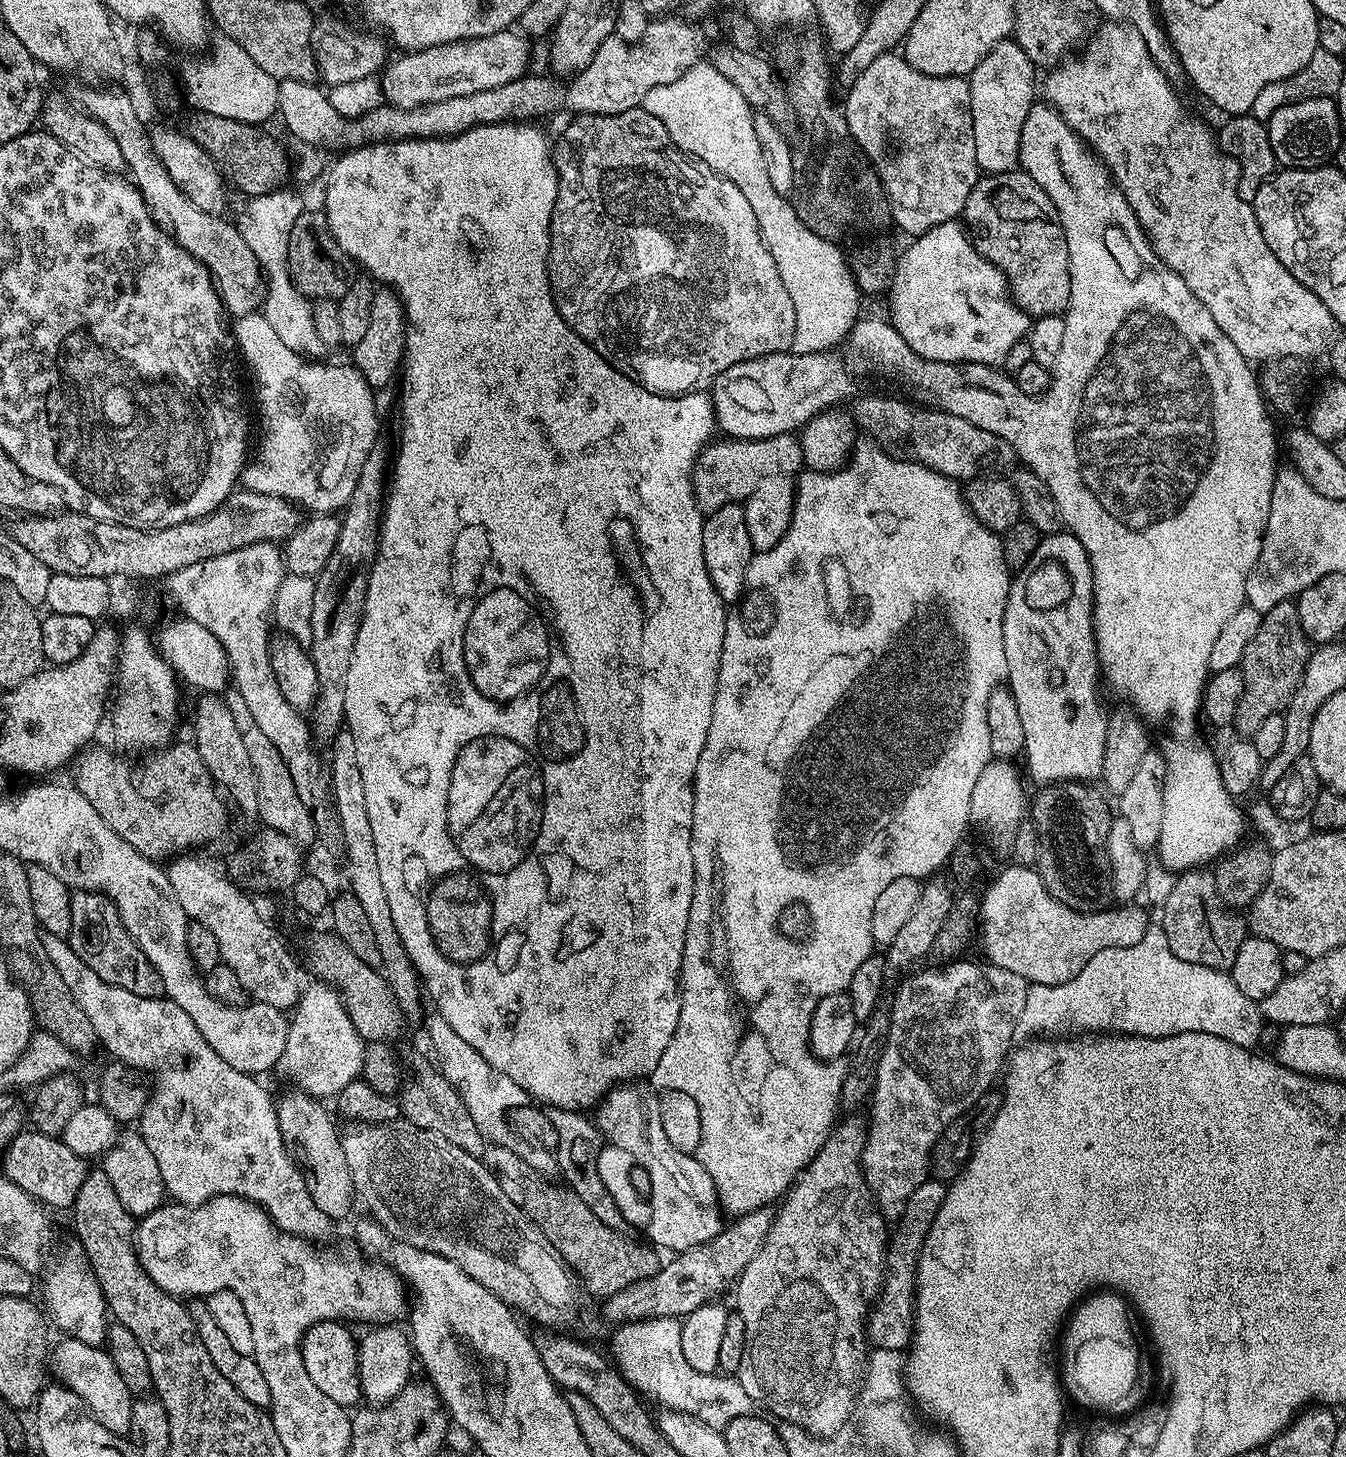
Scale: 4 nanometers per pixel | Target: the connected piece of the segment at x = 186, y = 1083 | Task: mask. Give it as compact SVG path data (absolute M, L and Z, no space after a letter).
M44 932L42 946L46 946L46 955L50 962L54 962L54 970L58 970L62 982L66 982L74 1002L82 1006L86 1018L90 1018L90 1026L94 1026L94 1034L102 1048L104 1044L112 1058L137 1068L154 1081L148 1105L138 1121L138 1131L146 1146L150 1146L154 1162L158 1162L165 1193L175 1203L189 1206L205 1204L215 1196L241 1196L259 1204L282 1232L290 1232L310 1242L319 1241L319 1236L326 1235L330 1218L314 1206L303 1171L282 1142L276 1100L256 1081L259 1079L242 1070L234 1070L230 1062L222 1062L222 1058L214 1054L210 1042L202 1038L190 1014L186 1014L186 1010L173 1000L142 998L98 978L98 974L94 974L94 970L90 970L78 954L74 954L65 937Z

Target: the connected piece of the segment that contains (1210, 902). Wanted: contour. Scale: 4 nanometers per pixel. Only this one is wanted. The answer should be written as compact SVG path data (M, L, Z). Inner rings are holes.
M1203 867L1189 868L1175 879L1164 900L1164 917L1158 920L1166 934L1166 942L1170 942L1170 950L1174 950L1182 962L1228 972L1246 935L1245 917L1223 904L1211 871Z

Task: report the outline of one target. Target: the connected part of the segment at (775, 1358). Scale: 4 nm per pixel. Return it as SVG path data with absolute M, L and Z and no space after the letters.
M852 1116L849 1120L841 1119L833 1127L828 1135L827 1142L822 1146L822 1150L811 1162L808 1167L796 1177L792 1187L788 1190L783 1202L779 1205L775 1213L772 1229L762 1242L758 1254L742 1270L740 1279L734 1285L736 1292L735 1315L742 1318L746 1326L746 1354L738 1373L738 1379L746 1392L752 1399L753 1405L769 1408L773 1412L771 1415L777 1421L789 1420L788 1424L804 1431L816 1438L825 1438L835 1435L845 1423L852 1418L852 1407L855 1404L856 1396L860 1392L861 1381L865 1375L865 1364L868 1361L870 1344L868 1333L868 1313L873 1304L876 1303L880 1289L886 1280L886 1245L890 1240L890 1232L884 1229L884 1216L879 1212L874 1193L864 1176L864 1168L860 1165L860 1159L864 1153L864 1144L868 1140L868 1130L865 1121L860 1121L858 1117Z

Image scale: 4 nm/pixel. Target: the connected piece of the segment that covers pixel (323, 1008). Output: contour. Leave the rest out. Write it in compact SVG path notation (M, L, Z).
M312 983L316 984L309 988L307 985L301 991L300 1000L291 1013L286 1050L282 1050L278 1072L293 1080L301 1092L317 1098L332 1098L363 1073L366 1042L350 1020L343 995L331 984Z

